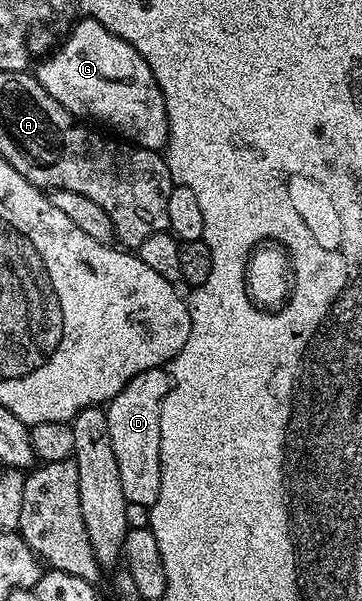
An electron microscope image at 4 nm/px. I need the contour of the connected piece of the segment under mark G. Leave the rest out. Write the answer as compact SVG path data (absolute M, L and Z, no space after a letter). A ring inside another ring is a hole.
M80 17L70 34L34 67L33 73L41 88L73 117L120 130L126 141L146 150L162 151L166 147L165 100L149 64L97 20Z

